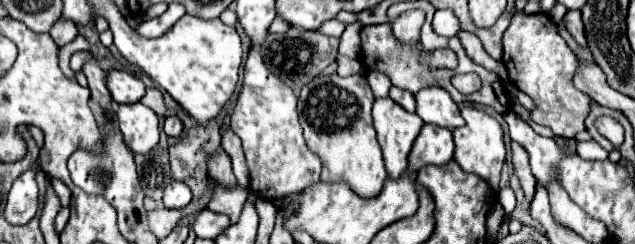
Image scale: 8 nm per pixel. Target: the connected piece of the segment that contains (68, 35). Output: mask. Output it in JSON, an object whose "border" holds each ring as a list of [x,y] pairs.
{"border":[[[60,17],[58,23],[52,25],[49,34],[59,47],[63,47],[73,41],[79,32],[74,23],[68,23],[68,19]]]}

